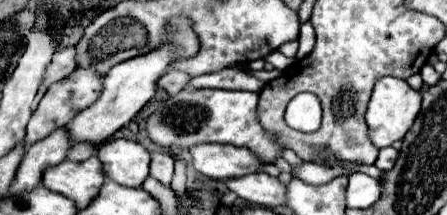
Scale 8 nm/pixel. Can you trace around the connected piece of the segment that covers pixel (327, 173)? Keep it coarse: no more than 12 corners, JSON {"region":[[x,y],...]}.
{"region":[[303,161],[292,173],[312,185],[329,182],[349,171]]}

